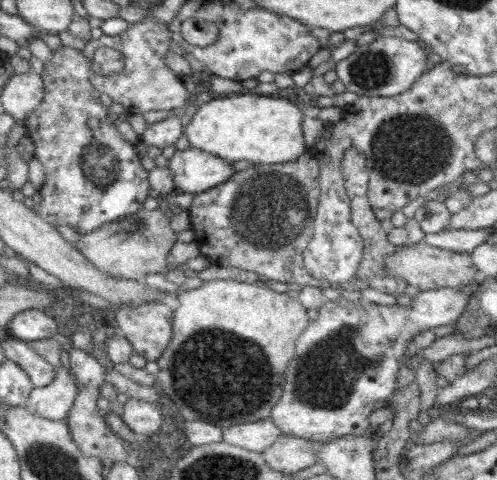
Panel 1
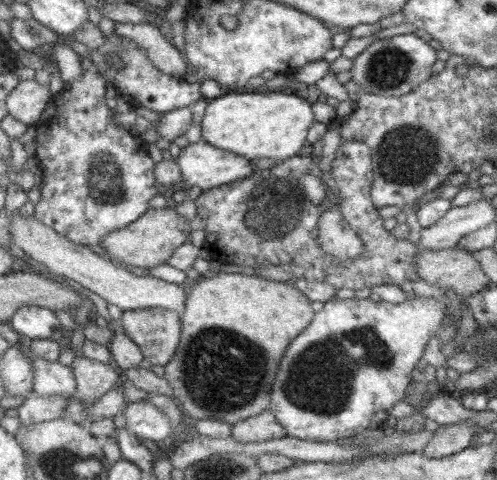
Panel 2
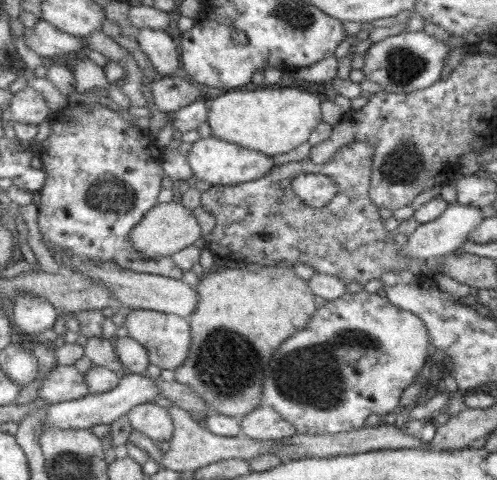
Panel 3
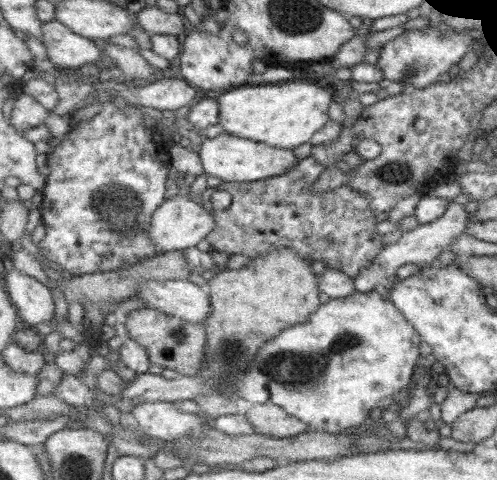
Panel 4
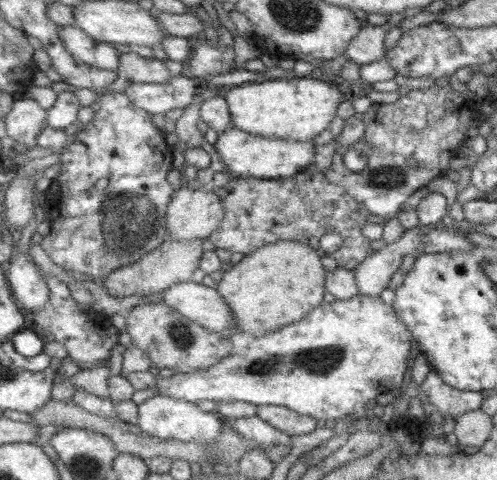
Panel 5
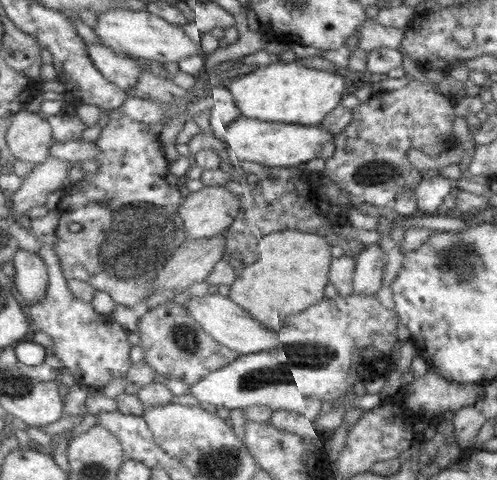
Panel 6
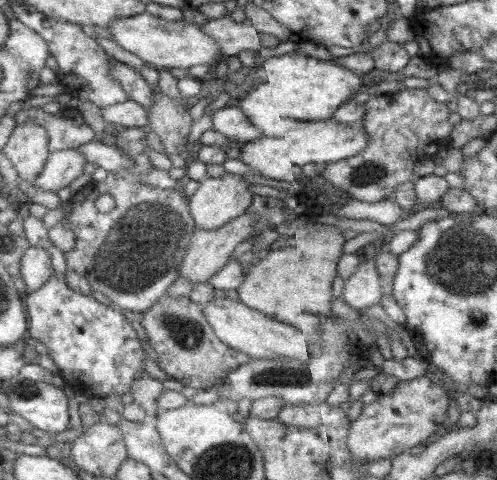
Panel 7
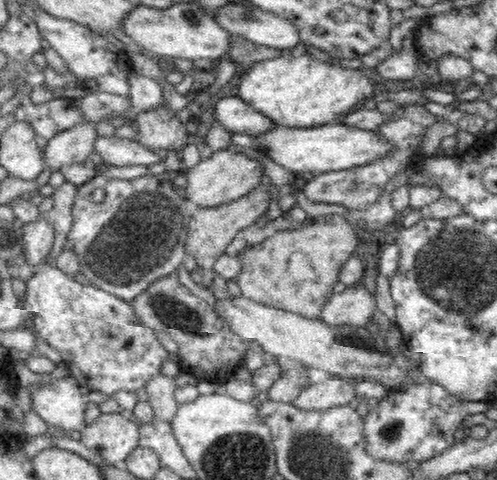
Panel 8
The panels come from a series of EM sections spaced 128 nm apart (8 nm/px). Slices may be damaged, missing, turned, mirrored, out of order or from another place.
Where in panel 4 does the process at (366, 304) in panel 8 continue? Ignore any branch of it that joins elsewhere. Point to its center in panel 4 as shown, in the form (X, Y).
(421, 247)

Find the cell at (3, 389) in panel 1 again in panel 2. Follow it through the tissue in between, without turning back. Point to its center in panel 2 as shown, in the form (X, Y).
(18, 372)

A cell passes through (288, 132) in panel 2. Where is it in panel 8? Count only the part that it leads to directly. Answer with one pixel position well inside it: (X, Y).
(300, 92)

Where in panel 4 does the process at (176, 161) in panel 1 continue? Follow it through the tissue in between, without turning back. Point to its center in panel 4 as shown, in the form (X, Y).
(231, 159)

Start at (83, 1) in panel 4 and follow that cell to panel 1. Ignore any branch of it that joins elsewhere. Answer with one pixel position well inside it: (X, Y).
(47, 8)

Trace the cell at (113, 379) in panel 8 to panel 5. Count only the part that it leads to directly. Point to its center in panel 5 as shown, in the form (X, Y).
(89, 336)

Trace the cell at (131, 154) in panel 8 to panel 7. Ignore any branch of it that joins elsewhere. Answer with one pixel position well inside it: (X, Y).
(110, 158)

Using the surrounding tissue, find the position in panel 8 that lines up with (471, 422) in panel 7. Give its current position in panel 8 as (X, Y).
(480, 433)

